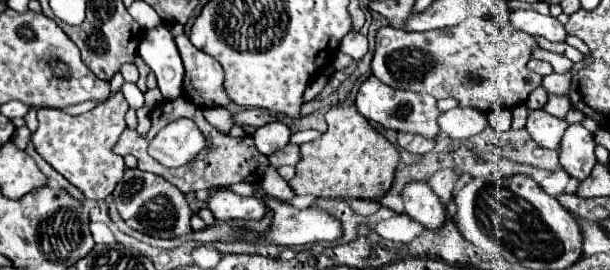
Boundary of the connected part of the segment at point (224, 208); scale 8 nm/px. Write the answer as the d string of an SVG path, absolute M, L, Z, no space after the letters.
M211 187L207 205L217 219L261 219L267 211L261 199L241 197L225 187Z

